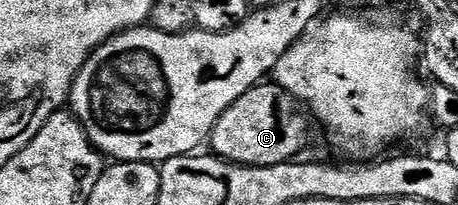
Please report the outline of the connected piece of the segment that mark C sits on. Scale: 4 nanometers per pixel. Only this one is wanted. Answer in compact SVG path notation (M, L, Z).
M262 83L251 87L247 95L235 99L235 103L219 115L207 145L213 148L210 149L212 156L220 157L222 161L266 169L294 160L300 149L308 147L309 125L310 118L286 89L276 83Z

